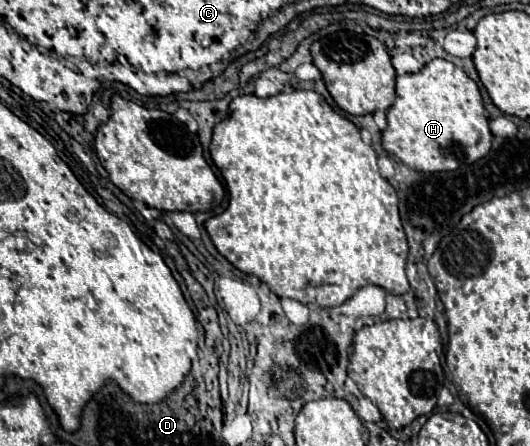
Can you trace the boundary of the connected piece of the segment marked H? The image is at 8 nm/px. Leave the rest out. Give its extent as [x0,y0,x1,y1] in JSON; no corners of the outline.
[382,59,492,171]

